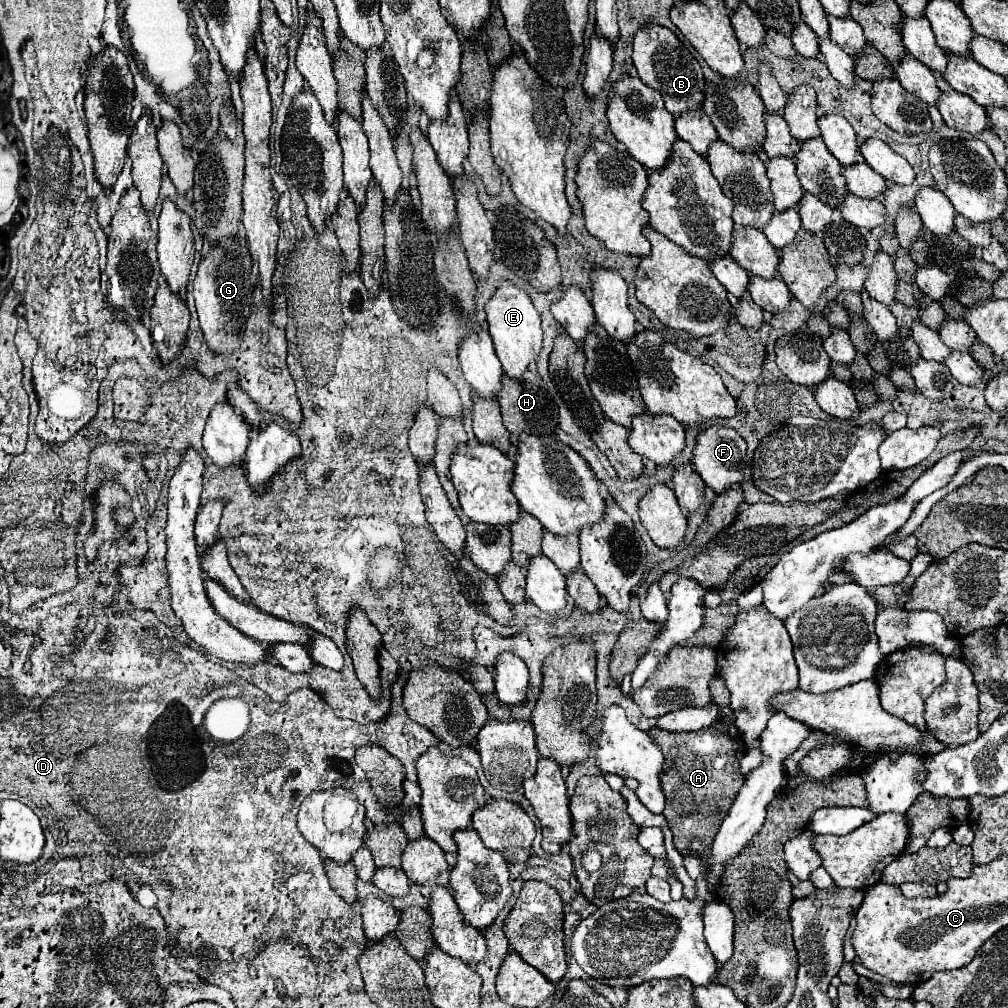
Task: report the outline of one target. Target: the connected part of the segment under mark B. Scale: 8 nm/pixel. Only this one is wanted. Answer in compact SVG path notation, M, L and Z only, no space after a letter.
M647 26L639 30L633 38L633 64L637 68L639 78L649 86L655 88L663 100L665 108L673 116L681 116L689 110L703 108L703 94L705 94L705 78L699 62L693 54L681 44L681 40L663 26Z

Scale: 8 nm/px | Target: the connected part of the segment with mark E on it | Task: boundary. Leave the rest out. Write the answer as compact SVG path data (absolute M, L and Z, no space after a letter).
M503 282L495 296L485 306L487 310L487 322L489 322L489 334L495 344L497 358L503 366L503 372L511 376L513 380L521 380L523 374L529 370L533 362L537 362L539 352L543 348L543 332L541 332L541 318L535 310L531 298L519 290L517 286Z

